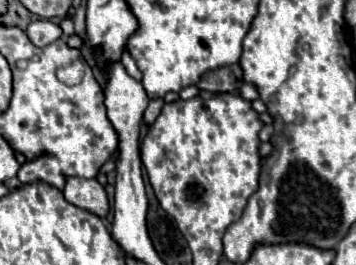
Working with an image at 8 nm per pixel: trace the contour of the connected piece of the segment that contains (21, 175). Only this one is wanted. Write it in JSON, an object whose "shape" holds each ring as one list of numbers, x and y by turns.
{"shape":[[38,157,36,161,26,161,20,171,18,171,18,181,22,185,26,183,34,183,34,181,42,181,48,183,56,189,62,189,64,185,64,177,58,173,58,163,50,157]]}

